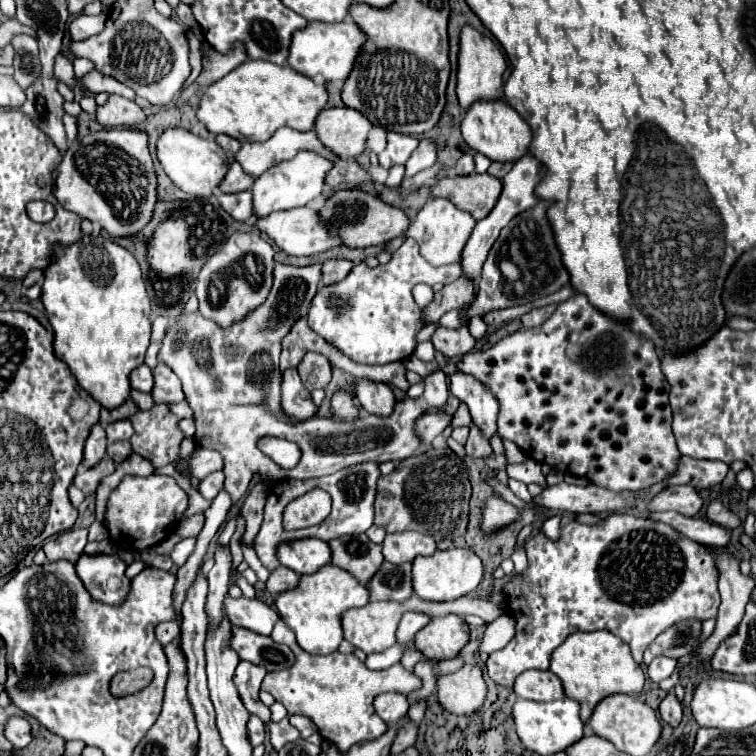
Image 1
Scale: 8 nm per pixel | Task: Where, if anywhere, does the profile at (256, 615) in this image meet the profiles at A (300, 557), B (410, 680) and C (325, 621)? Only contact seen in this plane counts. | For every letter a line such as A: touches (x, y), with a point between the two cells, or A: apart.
A: apart
B: touches (273, 627)
C: touches (277, 612)

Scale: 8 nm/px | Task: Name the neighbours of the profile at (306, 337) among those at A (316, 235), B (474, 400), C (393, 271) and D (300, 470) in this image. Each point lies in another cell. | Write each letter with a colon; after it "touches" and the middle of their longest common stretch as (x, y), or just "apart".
A: apart
B: apart
C: touches (320, 335)
D: touches (283, 338)

